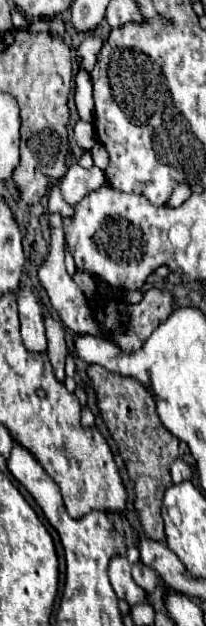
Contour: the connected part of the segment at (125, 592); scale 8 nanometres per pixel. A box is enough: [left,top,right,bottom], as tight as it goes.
[108,556,146,606]

